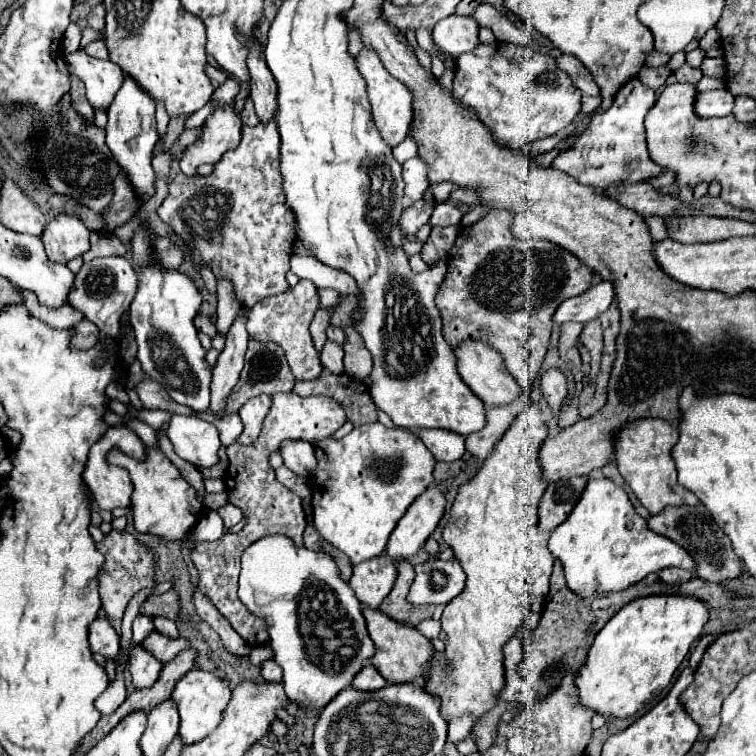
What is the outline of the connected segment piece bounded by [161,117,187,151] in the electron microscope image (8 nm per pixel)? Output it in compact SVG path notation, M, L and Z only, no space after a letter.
M173 117L171 121L169 121L169 127L167 127L167 135L165 135L165 141L163 141L163 151L169 151L171 149L171 145L175 143L175 139L183 133L183 125L185 125L185 121L187 121L187 117Z

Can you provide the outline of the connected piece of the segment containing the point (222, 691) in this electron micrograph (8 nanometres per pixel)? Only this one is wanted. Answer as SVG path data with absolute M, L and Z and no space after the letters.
M191 669L177 681L171 693L171 701L177 705L179 711L179 737L183 745L201 741L217 727L217 721L221 719L221 709L225 709L225 701L229 701L229 693L231 689L227 681L219 679L215 673L207 673L201 669Z

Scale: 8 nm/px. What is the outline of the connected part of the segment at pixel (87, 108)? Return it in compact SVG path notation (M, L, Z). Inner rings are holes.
M71 75L71 107L85 119L87 125L93 123L95 119L95 113L85 97L85 87L83 87L83 81L77 77L77 75Z

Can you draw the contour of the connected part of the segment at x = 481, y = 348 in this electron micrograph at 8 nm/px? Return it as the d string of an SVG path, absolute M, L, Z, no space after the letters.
M467 339L461 345L457 345L453 349L453 353L457 357L457 371L459 371L459 375L471 387L471 391L477 397L481 397L481 401L485 405L497 407L497 405L511 403L511 401L515 401L515 397L519 397L521 387L517 385L517 381L513 381L513 375L509 375L509 371L505 367L505 361L503 361L503 357L501 357L501 353L497 349L489 347L483 341Z

